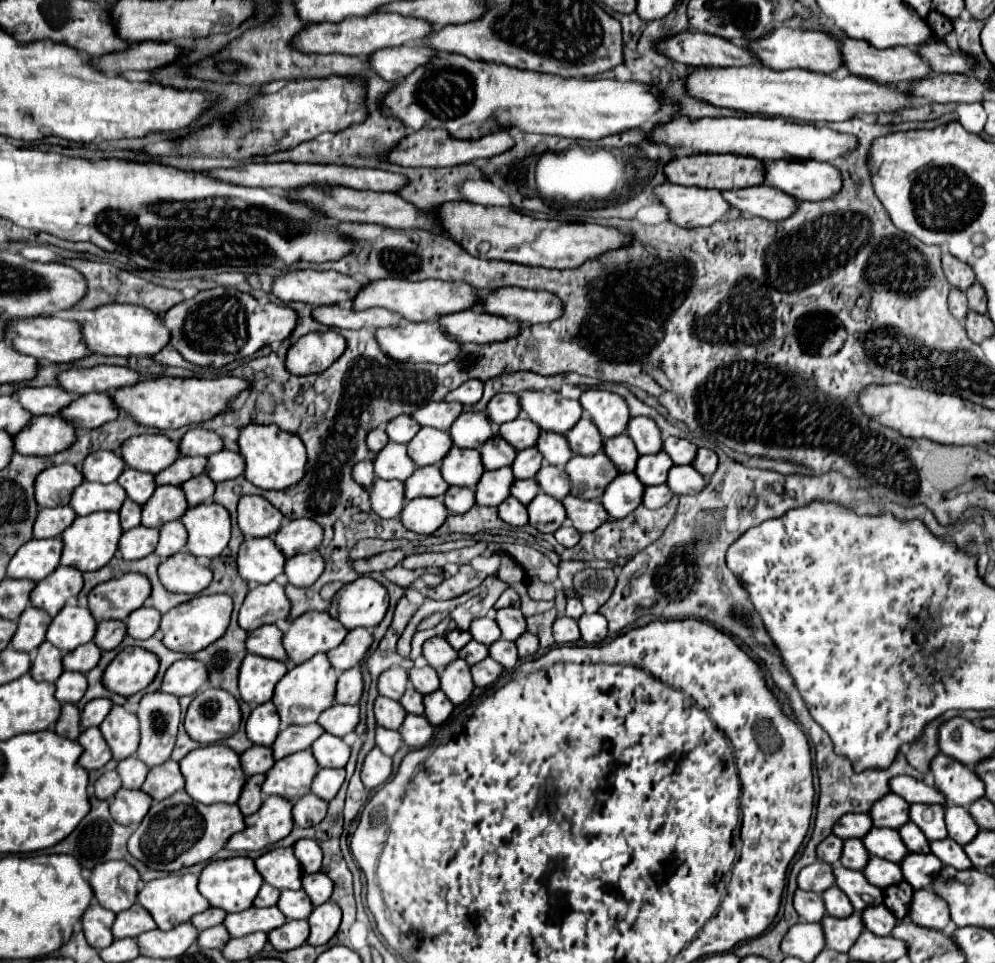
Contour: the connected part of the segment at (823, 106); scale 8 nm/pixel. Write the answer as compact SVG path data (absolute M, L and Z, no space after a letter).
M758 64L742 68L692 68L690 76L686 76L686 92L690 98L718 108L802 122L842 122L854 118L858 112L896 112L902 106L908 106L908 96L902 90L886 88L878 82L852 74L848 74L844 80L834 80L830 74L816 74L810 70L774 72Z

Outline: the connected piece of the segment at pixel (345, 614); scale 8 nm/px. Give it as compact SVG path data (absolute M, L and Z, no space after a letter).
M360 576L358 580L344 584L336 596L332 598L332 606L330 606L330 616L342 624L346 624L348 630L364 626L364 628L374 628L380 624L380 620L384 618L388 608L388 592L384 586L380 586L376 580L368 578L368 576Z

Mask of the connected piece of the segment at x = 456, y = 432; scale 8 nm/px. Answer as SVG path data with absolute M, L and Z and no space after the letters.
M462 412L448 432L458 448L480 448L494 434L486 414L476 412Z

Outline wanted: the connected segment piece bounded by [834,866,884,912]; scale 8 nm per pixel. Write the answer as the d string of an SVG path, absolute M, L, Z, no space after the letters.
M834 866L834 878L836 878L836 886L850 898L854 910L858 912L862 912L866 906L874 906L884 900L882 890L868 884L864 874L858 870Z

